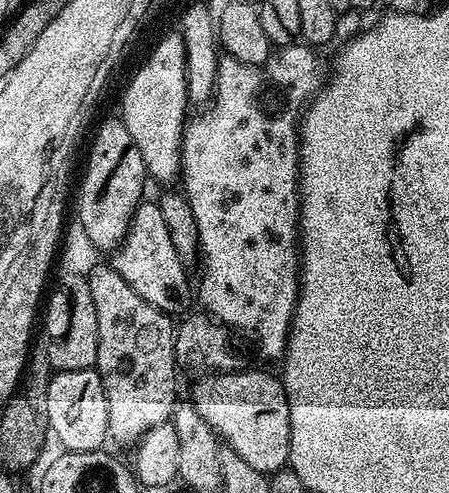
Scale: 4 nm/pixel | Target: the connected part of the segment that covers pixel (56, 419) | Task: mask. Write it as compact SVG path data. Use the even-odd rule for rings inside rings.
M97 369L52 373L47 390L49 433L58 437L66 452L101 450L108 442L108 400Z

